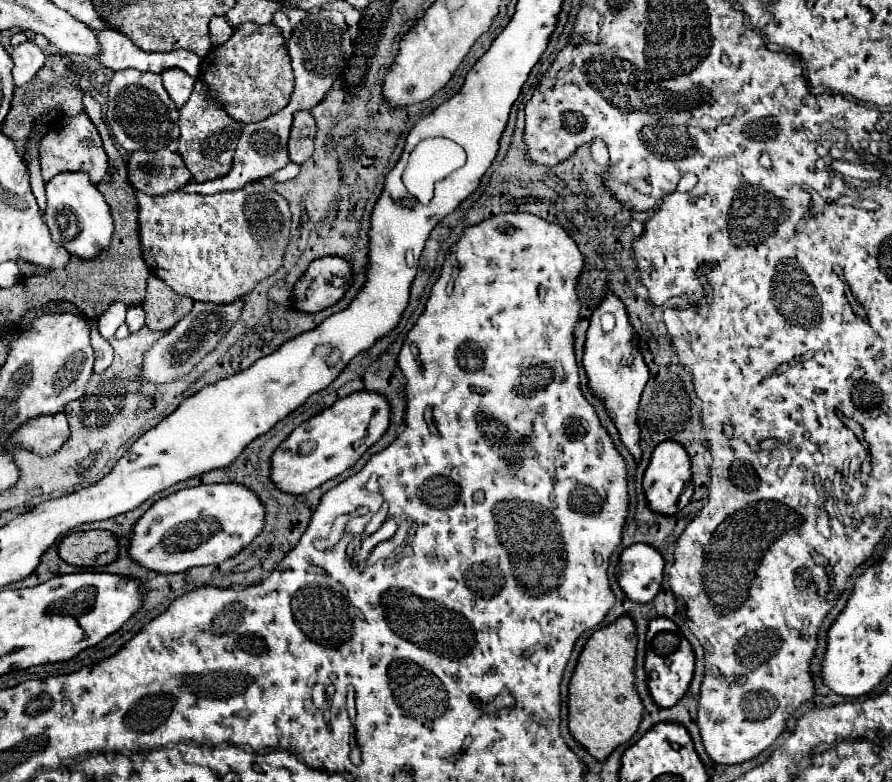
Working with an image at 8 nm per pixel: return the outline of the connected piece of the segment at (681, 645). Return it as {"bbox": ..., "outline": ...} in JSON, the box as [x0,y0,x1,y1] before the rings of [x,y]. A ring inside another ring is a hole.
{"bbox":[646,618,694,708],"outline":[[[654,618],[648,626],[648,652],[646,652],[646,672],[650,676],[648,680],[648,688],[650,694],[654,698],[654,702],[662,708],[674,706],[688,690],[690,682],[692,682],[692,674],[694,674],[694,648],[688,642],[688,638],[680,632],[680,628],[670,620],[670,618]]]}

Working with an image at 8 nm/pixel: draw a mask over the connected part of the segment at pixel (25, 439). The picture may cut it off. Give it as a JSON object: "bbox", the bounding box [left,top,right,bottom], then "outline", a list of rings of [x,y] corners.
{"bbox":[12,412,68,454],"outline":[[[56,412],[52,416],[36,418],[20,426],[14,434],[12,440],[28,446],[36,454],[52,454],[56,452],[68,438],[68,422],[64,412]]]}

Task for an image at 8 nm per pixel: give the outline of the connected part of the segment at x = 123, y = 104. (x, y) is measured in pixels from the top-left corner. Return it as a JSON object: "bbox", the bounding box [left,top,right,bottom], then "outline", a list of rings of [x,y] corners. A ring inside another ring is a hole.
{"bbox":[108,68,178,152],"outline":[[[126,68],[114,72],[108,84],[108,122],[114,140],[128,152],[158,150],[178,138],[178,108],[170,100],[160,74]]]}

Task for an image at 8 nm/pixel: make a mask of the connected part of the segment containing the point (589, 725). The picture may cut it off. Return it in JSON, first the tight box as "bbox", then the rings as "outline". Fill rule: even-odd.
{"bbox":[570,614,644,760],"outline":[[[626,614],[616,622],[596,630],[584,646],[570,680],[570,732],[598,760],[606,760],[612,750],[628,742],[638,730],[644,704],[636,692],[636,626]]]}

